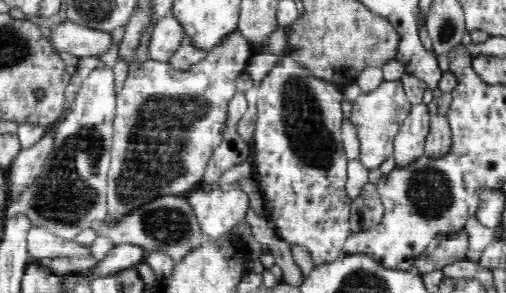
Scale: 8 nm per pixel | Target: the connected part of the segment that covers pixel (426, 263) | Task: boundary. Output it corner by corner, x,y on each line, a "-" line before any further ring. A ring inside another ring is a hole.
466,227
461,228
455,232
452,238
441,241
430,254
418,259
415,271
422,273
431,273
432,271
439,271
445,267
447,263
457,260
465,260
470,248
470,235

